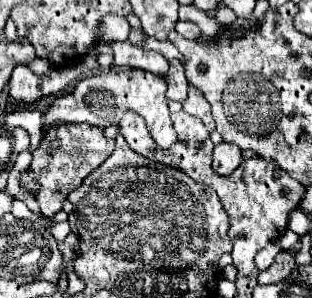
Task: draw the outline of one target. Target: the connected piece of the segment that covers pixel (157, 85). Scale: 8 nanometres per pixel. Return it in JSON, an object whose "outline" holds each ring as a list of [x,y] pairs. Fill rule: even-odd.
{"outline":[[[121,70],[121,72],[101,72],[87,76],[75,84],[71,92],[63,92],[53,98],[53,102],[45,108],[43,112],[43,132],[53,128],[55,124],[79,124],[87,122],[91,126],[111,126],[119,124],[123,110],[135,110],[141,114],[147,122],[147,128],[161,148],[169,148],[175,140],[177,134],[171,126],[169,118],[169,106],[165,98],[165,78],[153,72],[145,70]]]}

